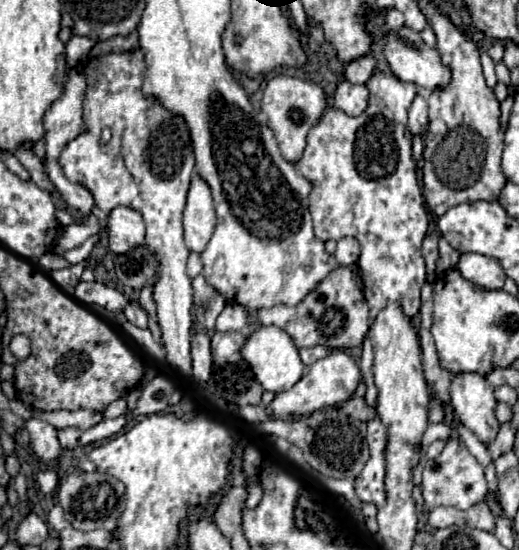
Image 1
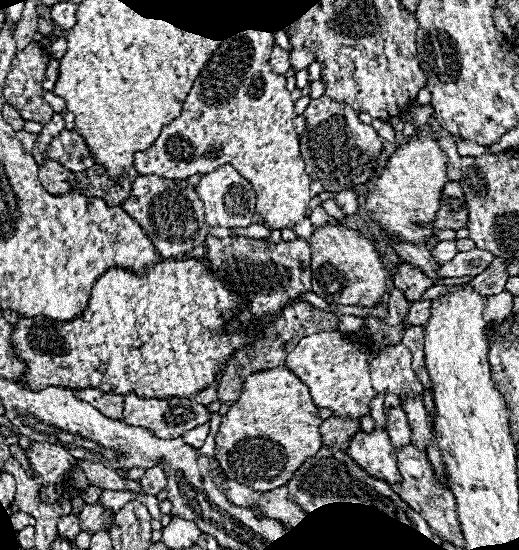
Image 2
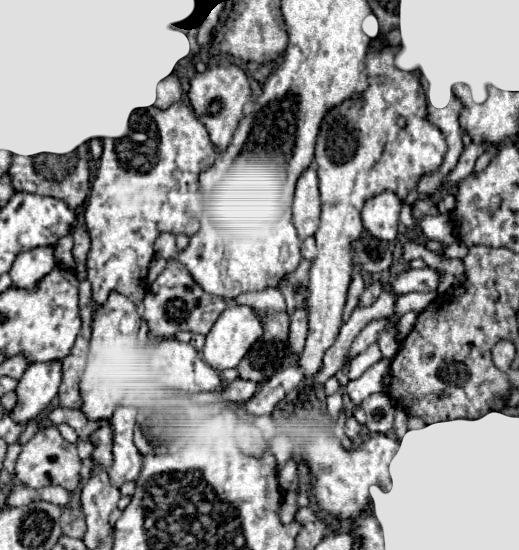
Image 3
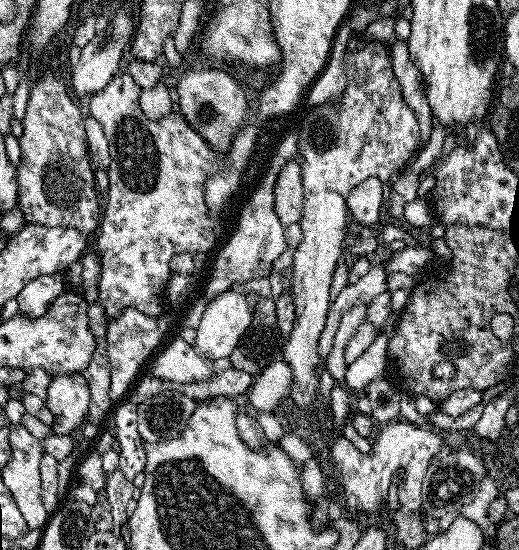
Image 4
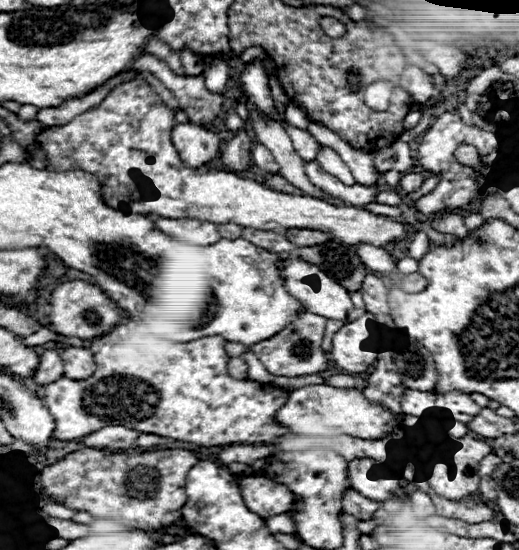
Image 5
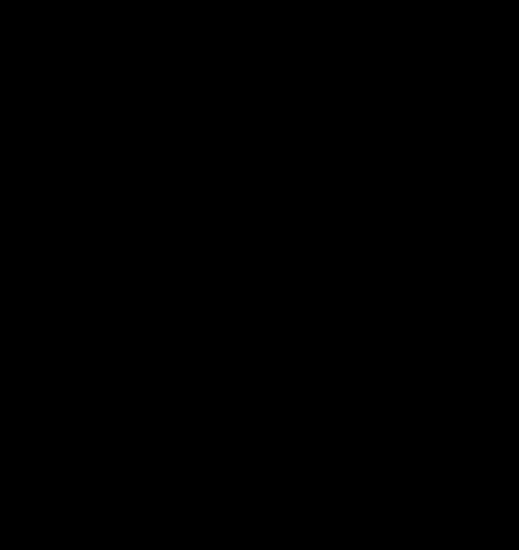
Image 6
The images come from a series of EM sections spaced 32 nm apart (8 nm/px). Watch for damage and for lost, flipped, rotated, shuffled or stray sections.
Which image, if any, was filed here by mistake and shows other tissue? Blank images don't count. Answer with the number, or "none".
2

